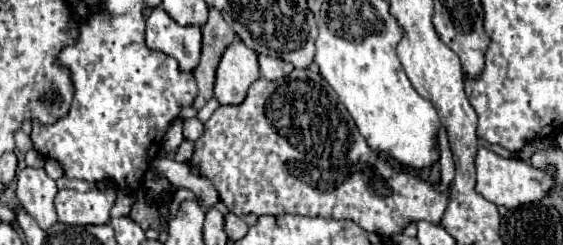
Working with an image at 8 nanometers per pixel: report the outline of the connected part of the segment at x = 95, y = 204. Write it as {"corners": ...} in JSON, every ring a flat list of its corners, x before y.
{"corners":[[58,190,54,198,58,222,64,224,106,224,110,220,110,208,116,202,114,190,90,190,90,192,76,192,76,190]]}

